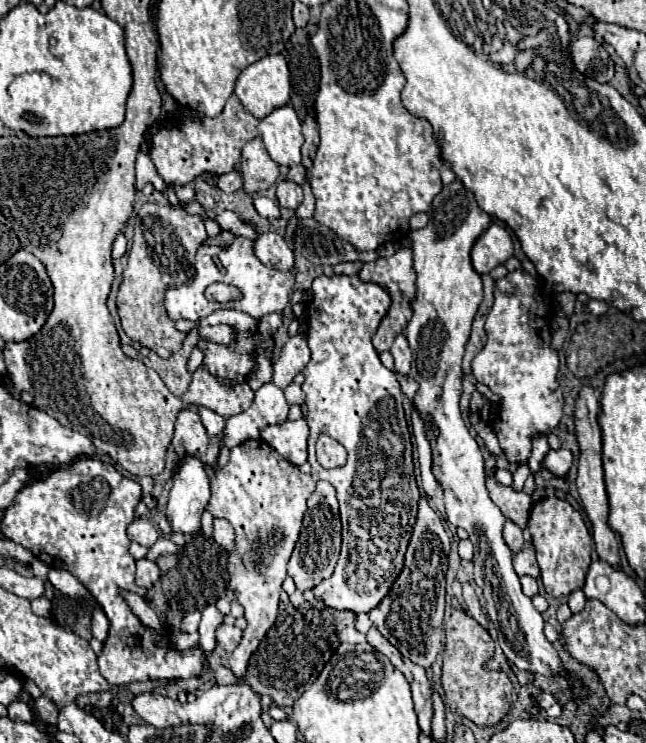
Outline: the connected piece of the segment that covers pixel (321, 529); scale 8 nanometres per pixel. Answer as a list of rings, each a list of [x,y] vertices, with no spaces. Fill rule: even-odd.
[[[319,481],[317,489],[313,491],[313,495],[307,501],[301,537],[299,537],[299,541],[293,549],[293,555],[289,559],[289,565],[287,565],[289,577],[293,577],[299,591],[313,589],[315,585],[319,585],[323,581],[319,569],[323,569],[323,565],[325,565],[323,561],[329,561],[329,549],[333,549],[333,547],[341,547],[339,505],[337,505],[337,497],[335,497],[335,487],[331,487],[331,483],[327,483],[327,481]]]

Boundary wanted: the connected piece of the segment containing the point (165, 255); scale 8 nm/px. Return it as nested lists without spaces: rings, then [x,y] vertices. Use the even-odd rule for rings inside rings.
[[[145,203],[135,217],[133,249],[129,265],[123,271],[123,283],[117,295],[117,307],[123,331],[141,347],[149,347],[163,359],[177,353],[187,337],[175,329],[175,323],[165,311],[165,291],[171,285],[185,283],[195,273],[195,253],[207,241],[205,225],[199,215],[187,215],[183,207],[163,207]]]

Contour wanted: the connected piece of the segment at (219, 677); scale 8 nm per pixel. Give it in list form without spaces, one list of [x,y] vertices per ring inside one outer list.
[[[221,667],[215,673],[215,683],[217,685],[233,685],[233,683],[239,683],[239,679],[233,675],[233,671],[229,667]]]

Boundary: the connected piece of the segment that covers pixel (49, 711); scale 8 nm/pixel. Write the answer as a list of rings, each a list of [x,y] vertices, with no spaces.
[[[39,697],[35,701],[35,709],[39,713],[39,717],[49,723],[49,725],[55,725],[57,723],[57,715],[59,715],[59,707],[55,703],[51,703],[47,697]]]

